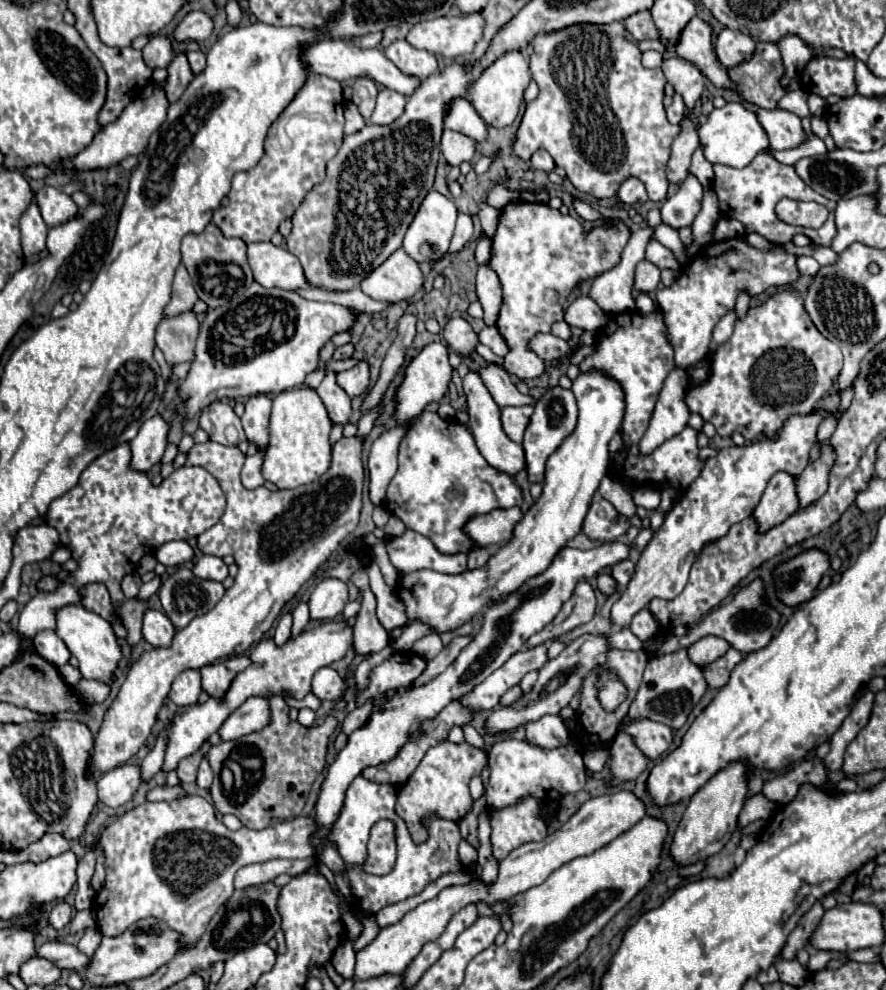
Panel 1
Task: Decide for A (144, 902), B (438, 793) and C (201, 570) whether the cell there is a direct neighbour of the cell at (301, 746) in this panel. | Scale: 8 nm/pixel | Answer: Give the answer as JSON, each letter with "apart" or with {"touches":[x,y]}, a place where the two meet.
{"A":{"touches":[256,829]},"B":"apart","C":"apart"}

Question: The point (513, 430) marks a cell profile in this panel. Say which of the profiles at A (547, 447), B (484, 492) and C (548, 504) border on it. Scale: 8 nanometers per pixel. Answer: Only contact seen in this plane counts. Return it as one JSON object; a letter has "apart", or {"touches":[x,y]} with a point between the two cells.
{"A":{"touches":[527,423]},"B":"apart","C":"apart"}

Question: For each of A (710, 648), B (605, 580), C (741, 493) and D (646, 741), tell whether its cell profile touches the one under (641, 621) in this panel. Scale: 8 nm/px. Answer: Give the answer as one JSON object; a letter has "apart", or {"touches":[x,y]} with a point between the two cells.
{"A":"apart","B":"apart","C":{"touches":[635,614]},"D":"apart"}

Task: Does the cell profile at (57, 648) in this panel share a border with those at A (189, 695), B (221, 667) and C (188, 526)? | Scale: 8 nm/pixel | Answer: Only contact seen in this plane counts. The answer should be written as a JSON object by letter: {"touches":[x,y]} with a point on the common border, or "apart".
{"A":"apart","B":"apart","C":{"touches":[43,630]}}

